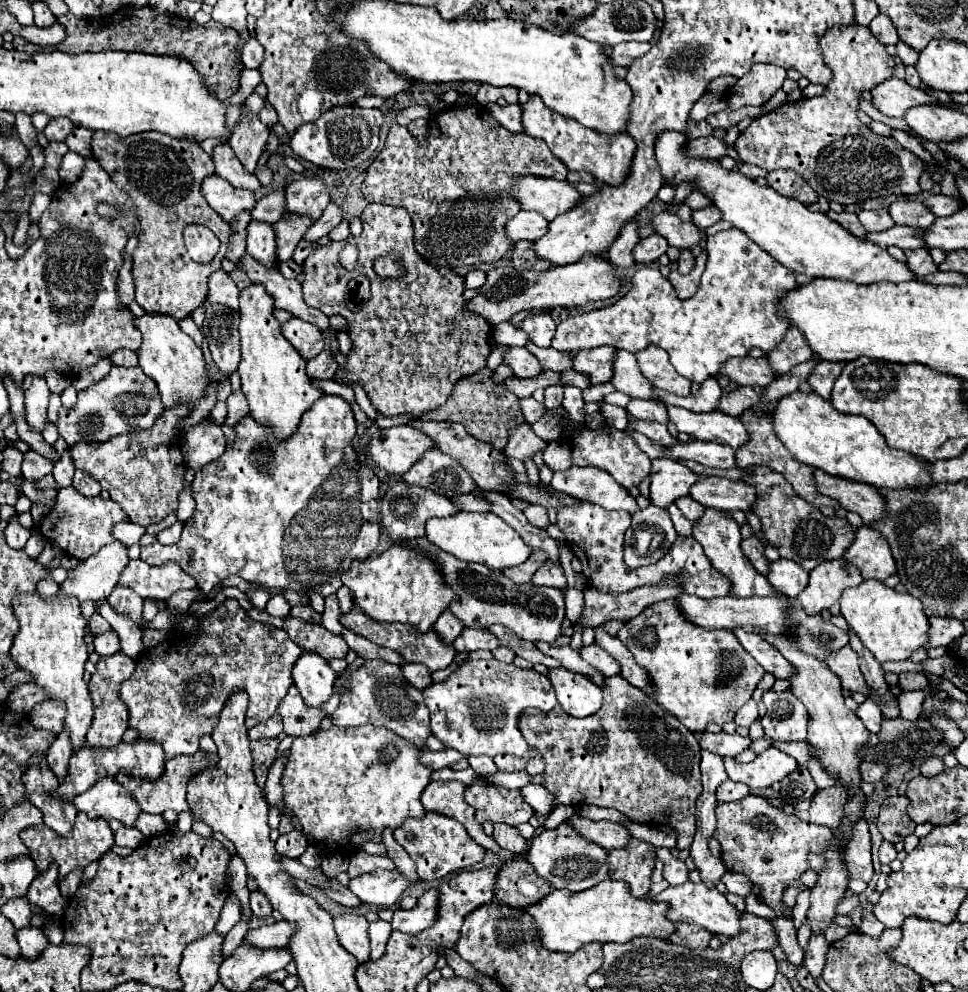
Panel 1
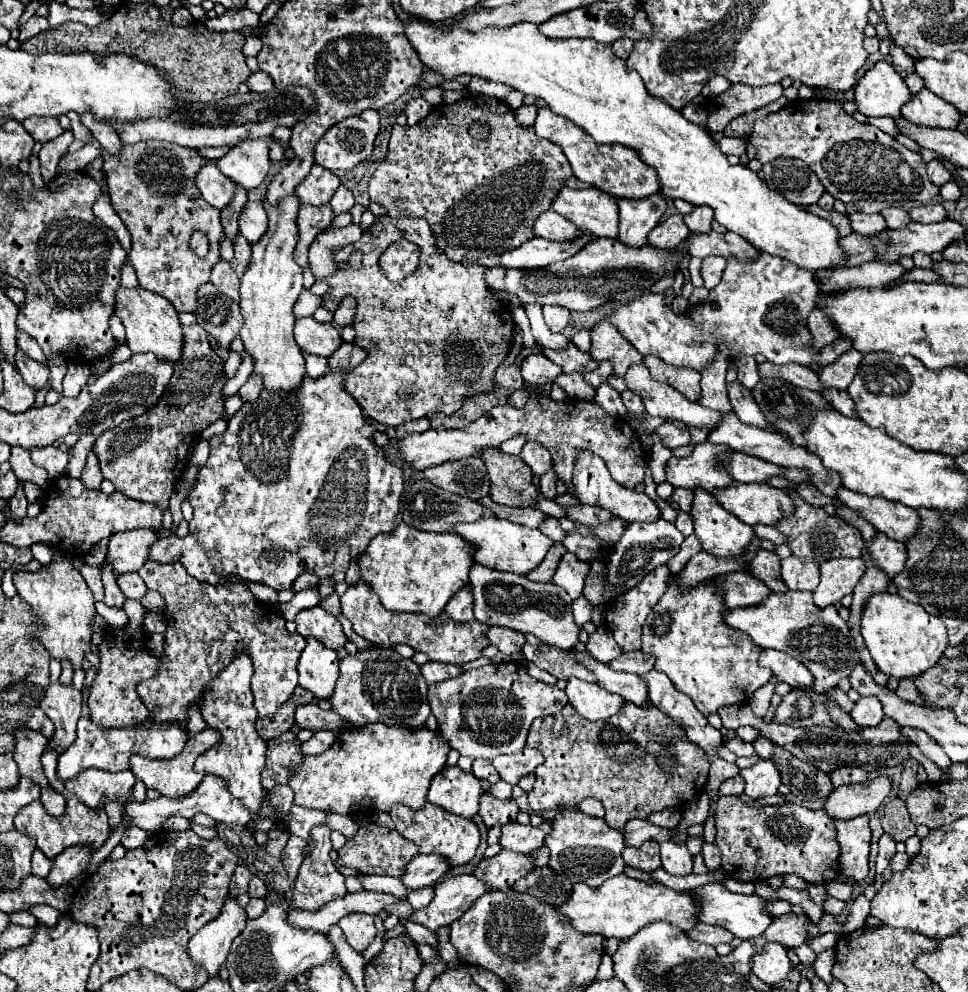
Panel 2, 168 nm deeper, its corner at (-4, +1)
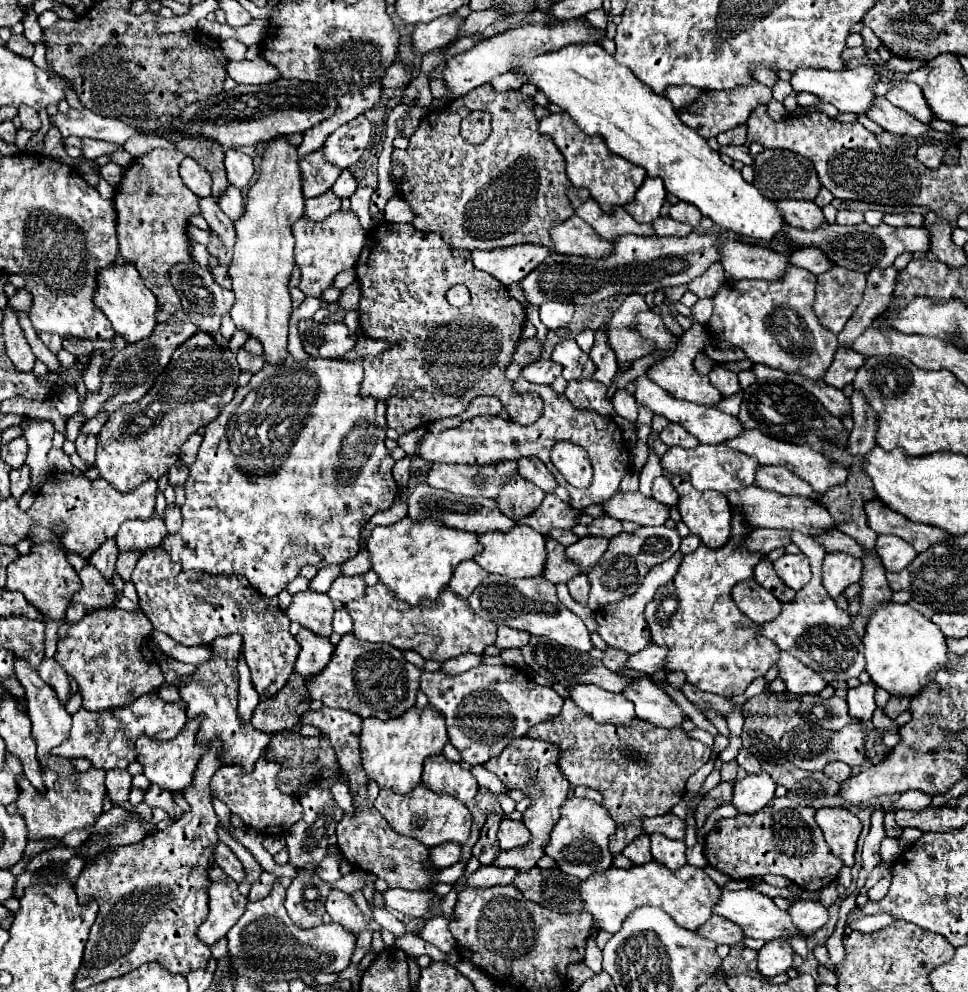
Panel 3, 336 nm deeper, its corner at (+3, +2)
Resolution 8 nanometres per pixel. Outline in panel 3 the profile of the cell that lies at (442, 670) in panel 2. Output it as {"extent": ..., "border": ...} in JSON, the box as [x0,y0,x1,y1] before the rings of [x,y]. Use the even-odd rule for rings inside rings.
{"extent":[442,654,480,676],"border":[[[464,654],[464,656],[458,656],[458,658],[452,658],[452,660],[446,660],[444,664],[442,664],[442,672],[444,674],[448,674],[448,676],[452,676],[452,674],[462,674],[462,672],[466,672],[466,670],[470,670],[470,668],[474,668],[474,666],[478,666],[480,664],[480,656],[472,656],[472,654]]]}

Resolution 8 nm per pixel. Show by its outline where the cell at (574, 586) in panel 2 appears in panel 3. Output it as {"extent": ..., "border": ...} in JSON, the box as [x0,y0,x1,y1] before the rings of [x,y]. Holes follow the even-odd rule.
{"extent":[566,536,608,574],"border":[[[586,536],[586,538],[580,538],[576,544],[568,546],[566,552],[568,552],[568,560],[572,560],[574,564],[580,564],[580,572],[588,574],[592,570],[592,564],[600,560],[606,548],[608,548],[608,540]]]}

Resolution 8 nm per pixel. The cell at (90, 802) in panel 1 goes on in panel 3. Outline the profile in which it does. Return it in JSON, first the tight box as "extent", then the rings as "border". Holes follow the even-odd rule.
{"extent":[14,658,78,780],"border":[[[16,658],[14,668],[16,668],[16,678],[20,680],[20,684],[22,684],[24,690],[26,690],[28,716],[30,716],[30,720],[32,720],[32,736],[34,736],[34,742],[36,742],[36,748],[38,748],[38,750],[36,750],[36,758],[40,760],[40,766],[54,770],[60,780],[62,780],[62,778],[70,778],[70,776],[76,774],[78,770],[70,764],[70,760],[56,758],[56,756],[52,756],[51,754],[52,748],[59,746],[69,734],[70,724],[72,724],[70,714],[60,706],[60,702],[58,702],[54,690],[52,690],[48,684],[44,684],[44,680],[40,680],[40,676],[38,676],[38,672],[36,672],[34,668],[30,668],[24,660],[18,660],[18,658]]]}

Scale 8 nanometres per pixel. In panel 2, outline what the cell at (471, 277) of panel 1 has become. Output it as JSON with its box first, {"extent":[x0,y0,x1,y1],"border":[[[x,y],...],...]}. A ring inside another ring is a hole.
{"extent":[487,267,505,291],"border":[[[491,267],[487,271],[487,285],[495,291],[503,291],[505,287],[505,271],[503,269],[497,269],[497,267]]]}

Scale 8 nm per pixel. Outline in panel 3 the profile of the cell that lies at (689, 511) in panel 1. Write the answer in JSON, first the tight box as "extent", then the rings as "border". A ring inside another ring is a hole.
{"extent":[652,476,678,506],"border":[[[660,476],[660,478],[654,480],[652,498],[658,500],[658,502],[664,502],[666,506],[676,506],[676,502],[678,502],[678,492],[672,488],[670,480],[666,480],[664,476]]]}

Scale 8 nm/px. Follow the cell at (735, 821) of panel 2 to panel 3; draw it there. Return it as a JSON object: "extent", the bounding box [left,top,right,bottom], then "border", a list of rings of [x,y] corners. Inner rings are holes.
{"extent":[704,796,844,890],"border":[[[786,796],[772,798],[768,808],[744,816],[742,822],[740,818],[718,820],[714,830],[706,836],[704,856],[712,868],[732,880],[752,880],[764,874],[780,874],[804,890],[820,890],[838,878],[844,864],[830,852],[822,830],[814,820],[814,812],[814,808],[794,804]]]}

